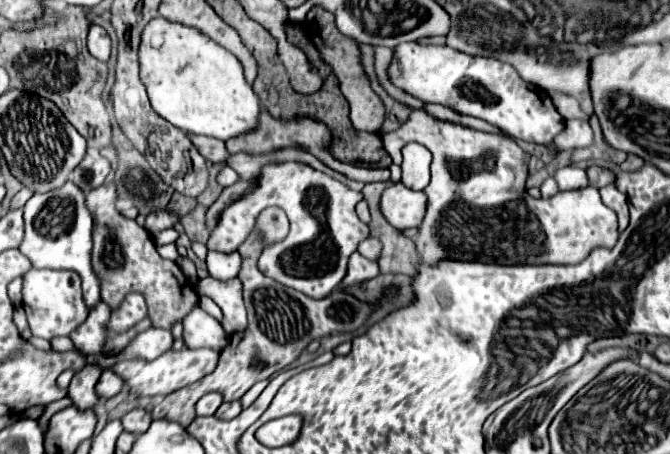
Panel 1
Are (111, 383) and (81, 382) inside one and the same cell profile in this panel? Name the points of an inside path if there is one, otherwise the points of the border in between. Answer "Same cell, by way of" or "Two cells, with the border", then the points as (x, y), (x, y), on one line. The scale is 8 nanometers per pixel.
Two cells, with the border (99, 398), (95, 388), (98, 384), (98, 381), (100, 380), (100, 375), (103, 373), (103, 371)

